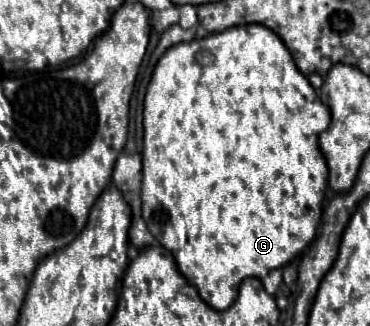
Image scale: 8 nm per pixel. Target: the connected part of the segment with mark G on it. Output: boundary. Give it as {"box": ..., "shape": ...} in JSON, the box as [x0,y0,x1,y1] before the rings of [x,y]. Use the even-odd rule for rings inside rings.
{"box":[142,25,330,309],"shape":[[[242,25],[220,33],[212,33],[204,39],[172,45],[158,61],[144,97],[144,145],[142,145],[142,217],[154,237],[174,255],[180,273],[198,289],[202,301],[212,309],[228,309],[238,297],[238,287],[246,277],[266,277],[268,271],[278,269],[292,261],[316,238],[316,229],[322,219],[322,199],[328,187],[326,159],[318,147],[318,135],[328,127],[330,111],[322,105],[320,97],[308,83],[308,79],[294,67],[292,55],[286,45],[262,25]],[[206,51],[212,55],[210,65],[202,65],[198,55]]]}

